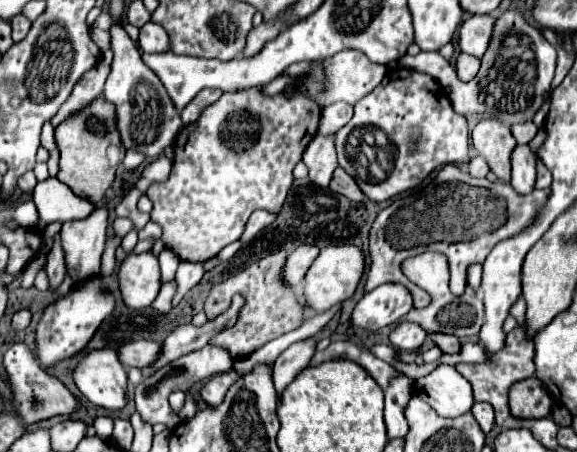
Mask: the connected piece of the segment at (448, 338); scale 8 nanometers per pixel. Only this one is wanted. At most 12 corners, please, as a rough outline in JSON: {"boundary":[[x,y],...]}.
{"boundary":[[432,335],[444,353],[460,353],[460,339],[454,335]]}

